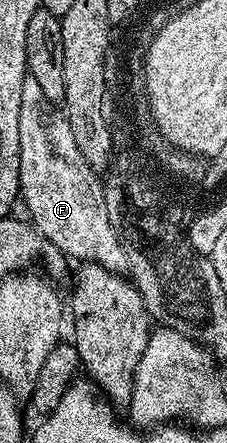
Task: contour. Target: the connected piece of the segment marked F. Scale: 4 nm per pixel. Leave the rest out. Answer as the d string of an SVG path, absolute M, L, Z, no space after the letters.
M31 76L24 79L22 84L22 108L18 111L18 144L20 145L20 198L22 206L28 209L27 217L31 225L35 226L38 233L57 251L71 251L72 260L84 262L97 262L99 266L120 266L122 255L120 248L113 237L112 228L105 217L102 207L100 189L96 180L92 178L88 167L77 154L76 146L72 143L72 134L69 134L68 126L62 121L59 109L49 102L46 92Z

